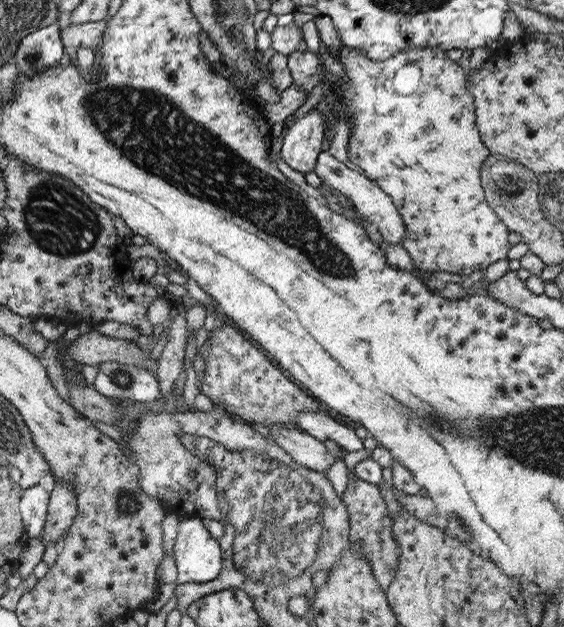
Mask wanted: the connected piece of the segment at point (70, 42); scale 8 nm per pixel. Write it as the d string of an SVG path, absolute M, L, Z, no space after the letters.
M106 20L80 24L68 24L59 28L59 37L68 57L75 61L77 49L88 47L95 51L98 48L102 31L105 29Z

